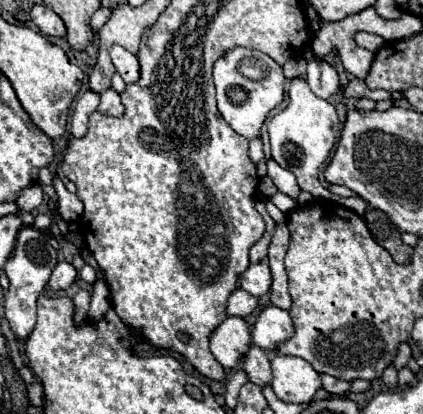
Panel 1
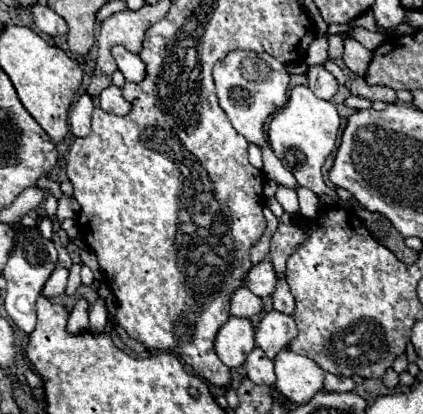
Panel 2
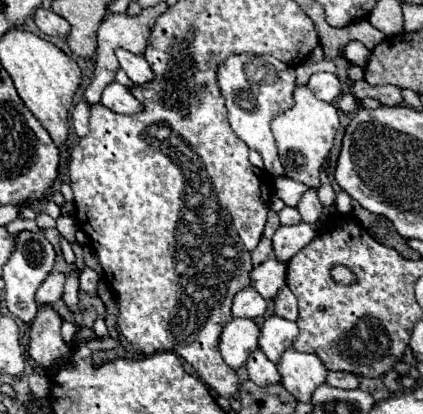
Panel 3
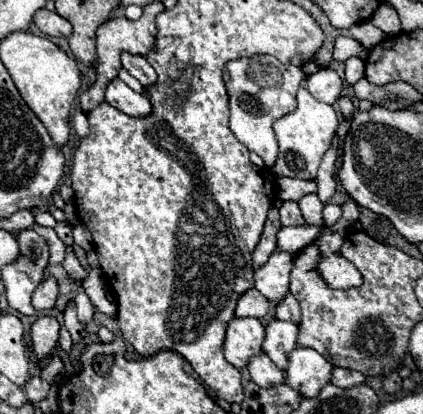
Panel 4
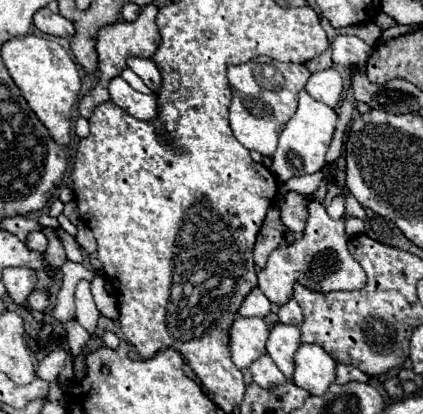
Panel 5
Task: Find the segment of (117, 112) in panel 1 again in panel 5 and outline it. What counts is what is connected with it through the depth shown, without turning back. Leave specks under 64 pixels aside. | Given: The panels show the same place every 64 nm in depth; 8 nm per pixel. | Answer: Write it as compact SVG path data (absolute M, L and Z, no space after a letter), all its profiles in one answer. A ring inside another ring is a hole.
M116 76L110 82L108 92L110 92L110 102L114 102L116 106L120 106L124 112L128 112L138 120L152 120L156 116L156 96L154 94L146 96L136 92L120 76Z

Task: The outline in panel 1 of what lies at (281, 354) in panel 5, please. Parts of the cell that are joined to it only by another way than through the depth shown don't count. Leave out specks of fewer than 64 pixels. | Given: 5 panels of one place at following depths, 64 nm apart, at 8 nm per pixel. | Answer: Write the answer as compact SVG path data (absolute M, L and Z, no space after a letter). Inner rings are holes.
M274 304L266 306L252 328L252 342L262 350L274 350L280 342L288 340L294 334L290 314Z

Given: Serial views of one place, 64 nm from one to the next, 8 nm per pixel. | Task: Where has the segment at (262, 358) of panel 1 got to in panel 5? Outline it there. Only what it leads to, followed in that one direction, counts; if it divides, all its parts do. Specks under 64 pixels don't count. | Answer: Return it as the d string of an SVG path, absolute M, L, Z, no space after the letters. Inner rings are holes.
M268 354L260 356L258 360L252 362L250 366L250 372L252 372L252 378L254 382L260 386L260 388L272 388L272 386L278 386L278 384L284 384L288 378L276 368L276 364L272 362L272 358Z

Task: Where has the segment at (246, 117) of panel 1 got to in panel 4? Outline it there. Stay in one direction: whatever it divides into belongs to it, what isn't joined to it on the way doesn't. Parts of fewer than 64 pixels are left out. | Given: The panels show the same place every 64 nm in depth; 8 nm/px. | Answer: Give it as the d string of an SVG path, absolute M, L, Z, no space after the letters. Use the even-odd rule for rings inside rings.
M274 56L236 58L224 66L224 84L230 96L230 130L248 150L260 154L260 158L268 168L276 164L276 156L278 156L278 144L272 124L274 120L296 108L296 92L304 80L306 76L298 66L282 64Z

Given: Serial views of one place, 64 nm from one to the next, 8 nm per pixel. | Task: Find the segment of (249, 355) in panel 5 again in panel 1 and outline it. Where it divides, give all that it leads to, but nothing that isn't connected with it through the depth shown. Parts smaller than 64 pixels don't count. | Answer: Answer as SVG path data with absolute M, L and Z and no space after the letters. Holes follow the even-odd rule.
M228 316L210 336L210 352L222 368L234 368L250 348L250 330L242 318Z

